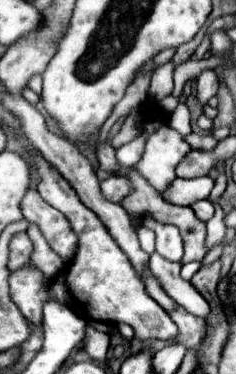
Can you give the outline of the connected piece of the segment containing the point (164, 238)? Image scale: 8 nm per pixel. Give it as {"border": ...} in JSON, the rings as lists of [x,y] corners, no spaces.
{"border":[[[152,216],[142,218],[142,224],[150,230],[154,230],[156,234],[156,252],[162,254],[166,260],[170,262],[178,262],[182,264],[182,238],[180,232],[175,226],[164,226],[160,222],[156,222]]]}

